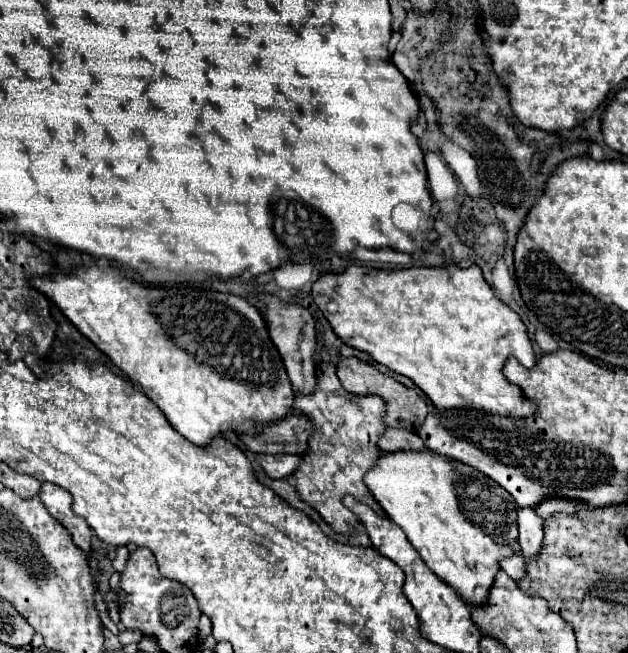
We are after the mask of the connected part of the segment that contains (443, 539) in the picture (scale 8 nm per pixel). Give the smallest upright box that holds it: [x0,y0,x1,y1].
[364,449,520,605]

